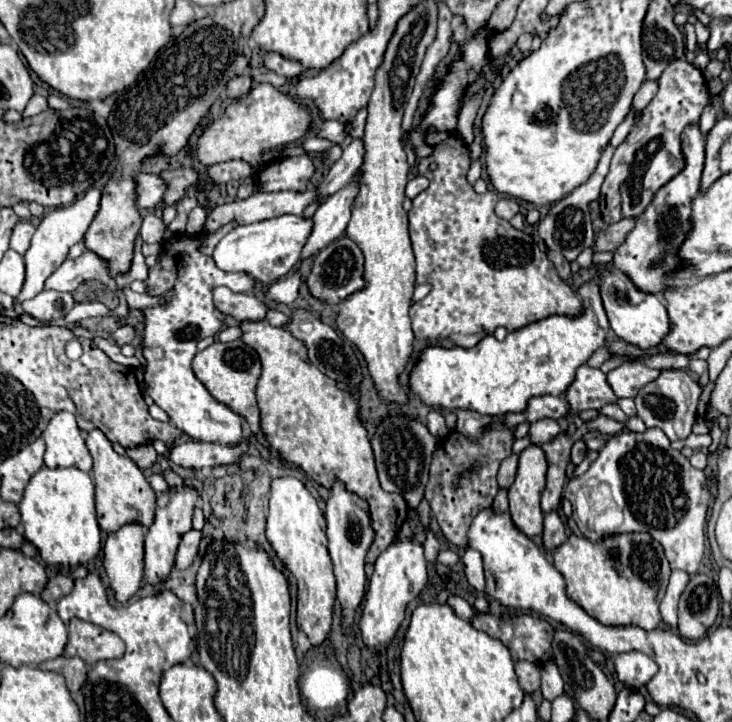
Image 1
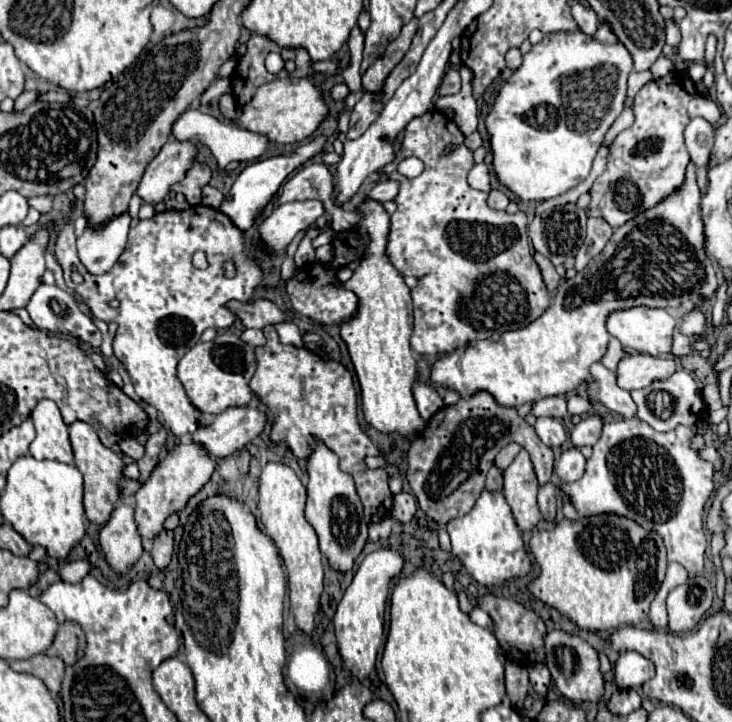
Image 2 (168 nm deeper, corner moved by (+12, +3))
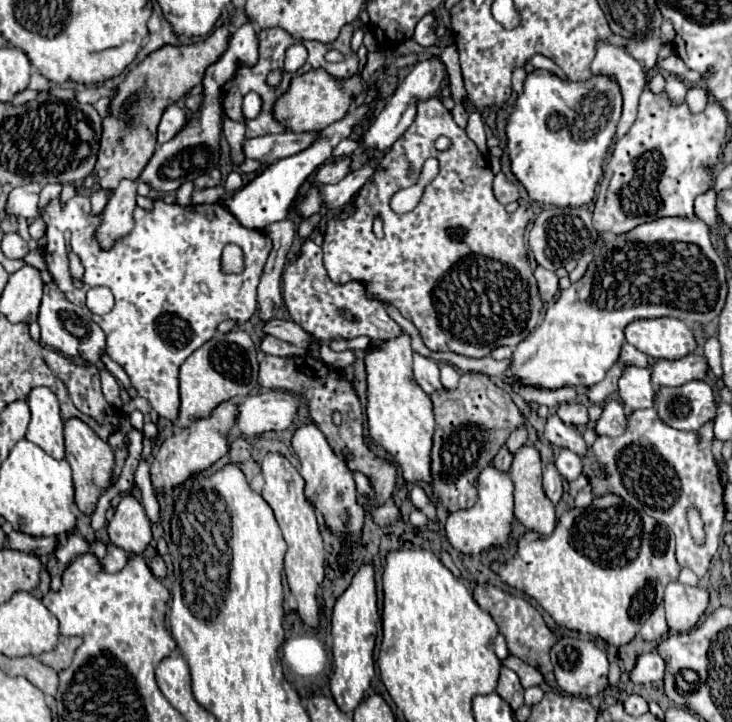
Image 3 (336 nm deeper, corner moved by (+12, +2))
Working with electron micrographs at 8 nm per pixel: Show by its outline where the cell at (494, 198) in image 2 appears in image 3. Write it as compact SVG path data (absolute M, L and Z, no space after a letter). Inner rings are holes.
M496 174L496 178L494 178L494 196L500 204L506 206L506 204L518 200L518 188L514 184L510 184L504 174Z

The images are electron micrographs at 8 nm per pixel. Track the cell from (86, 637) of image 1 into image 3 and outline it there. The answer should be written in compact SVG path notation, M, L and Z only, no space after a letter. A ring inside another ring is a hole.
M60 636L56 648L50 650L50 652L40 654L38 658L46 666L52 666L56 672L60 672L60 670L66 670L72 664L74 652L80 644L82 644L82 638L78 638L78 636Z

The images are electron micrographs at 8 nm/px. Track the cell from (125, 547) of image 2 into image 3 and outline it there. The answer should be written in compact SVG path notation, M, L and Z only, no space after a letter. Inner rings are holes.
M124 494L114 518L108 522L110 542L128 554L140 554L152 540L150 520L136 498Z

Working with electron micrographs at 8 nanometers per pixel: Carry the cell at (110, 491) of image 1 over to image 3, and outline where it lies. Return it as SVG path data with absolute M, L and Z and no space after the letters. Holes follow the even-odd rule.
M78 418L66 420L64 436L66 436L66 460L74 472L72 478L74 478L74 490L76 490L76 496L74 496L76 506L84 514L92 516L102 490L106 486L110 486L112 476L114 476L114 450L108 446L108 442L100 440L86 422L82 422Z

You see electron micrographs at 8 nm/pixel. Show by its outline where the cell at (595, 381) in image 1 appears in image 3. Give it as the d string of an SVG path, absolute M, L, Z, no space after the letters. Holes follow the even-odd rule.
M628 366L624 368L622 376L618 378L618 396L620 402L630 408L650 408L654 398L654 386L650 382L650 370L648 368L636 368Z

